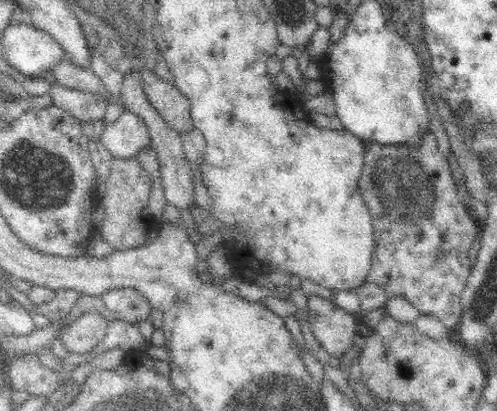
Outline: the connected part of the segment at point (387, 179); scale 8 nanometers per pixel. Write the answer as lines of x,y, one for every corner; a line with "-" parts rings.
428,131
418,137
418,143
414,144
365,143
358,190
363,206
370,214
375,239
371,267
364,282
380,287
387,300
406,298
421,315
436,315
447,328
454,331
462,317
461,295
470,273
468,253
473,243
480,239
481,224
460,201
449,161
436,147
434,135

